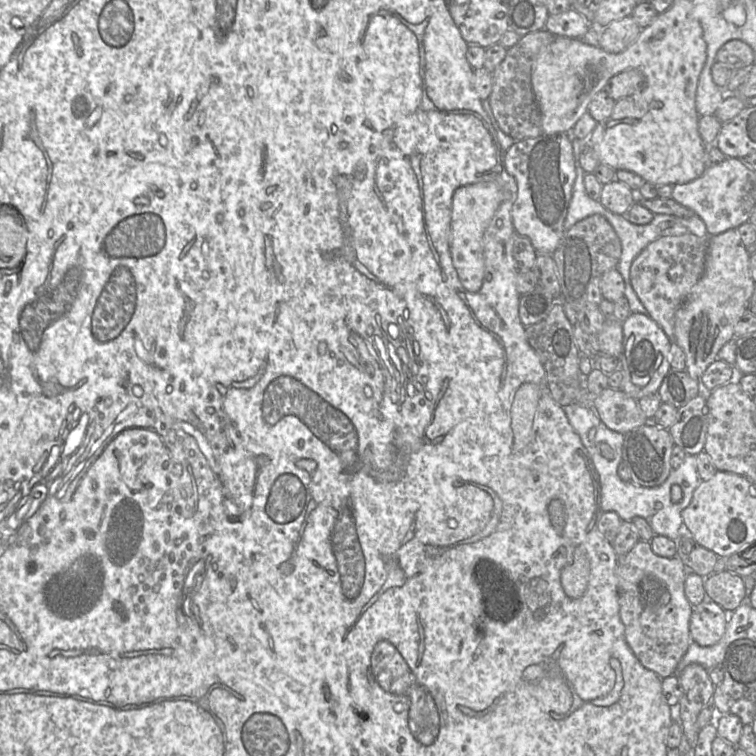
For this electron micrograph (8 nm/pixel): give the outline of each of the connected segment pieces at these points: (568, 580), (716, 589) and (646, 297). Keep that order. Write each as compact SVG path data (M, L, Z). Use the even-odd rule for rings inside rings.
M575 546L573 562L561 571L561 585L564 593L571 599L581 598L587 588L590 577L590 561L583 546Z
M727 570L706 577L704 589L707 597L726 612L733 612L744 601L748 601L743 578Z
M686 233L665 236L647 245L633 260L630 282L648 315L661 327L671 343L675 342L674 315L705 270L708 237Z

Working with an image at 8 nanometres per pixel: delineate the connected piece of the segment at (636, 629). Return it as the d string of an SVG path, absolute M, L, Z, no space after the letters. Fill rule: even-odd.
M640 540L627 554L618 556L617 590L625 640L641 664L661 679L674 674L693 641L690 635L693 606L684 592L687 573L686 566L678 557L656 555L650 541Z

